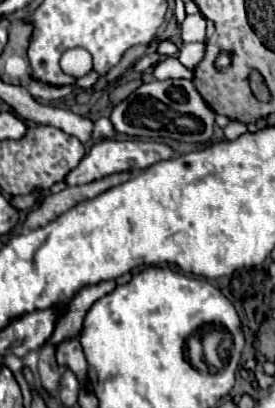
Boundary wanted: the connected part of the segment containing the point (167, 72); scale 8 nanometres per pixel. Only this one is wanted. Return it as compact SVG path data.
M163 58L155 66L153 76L157 80L167 80L167 78L185 78L185 80L191 80L193 78L193 72L189 68L185 68L177 58Z

